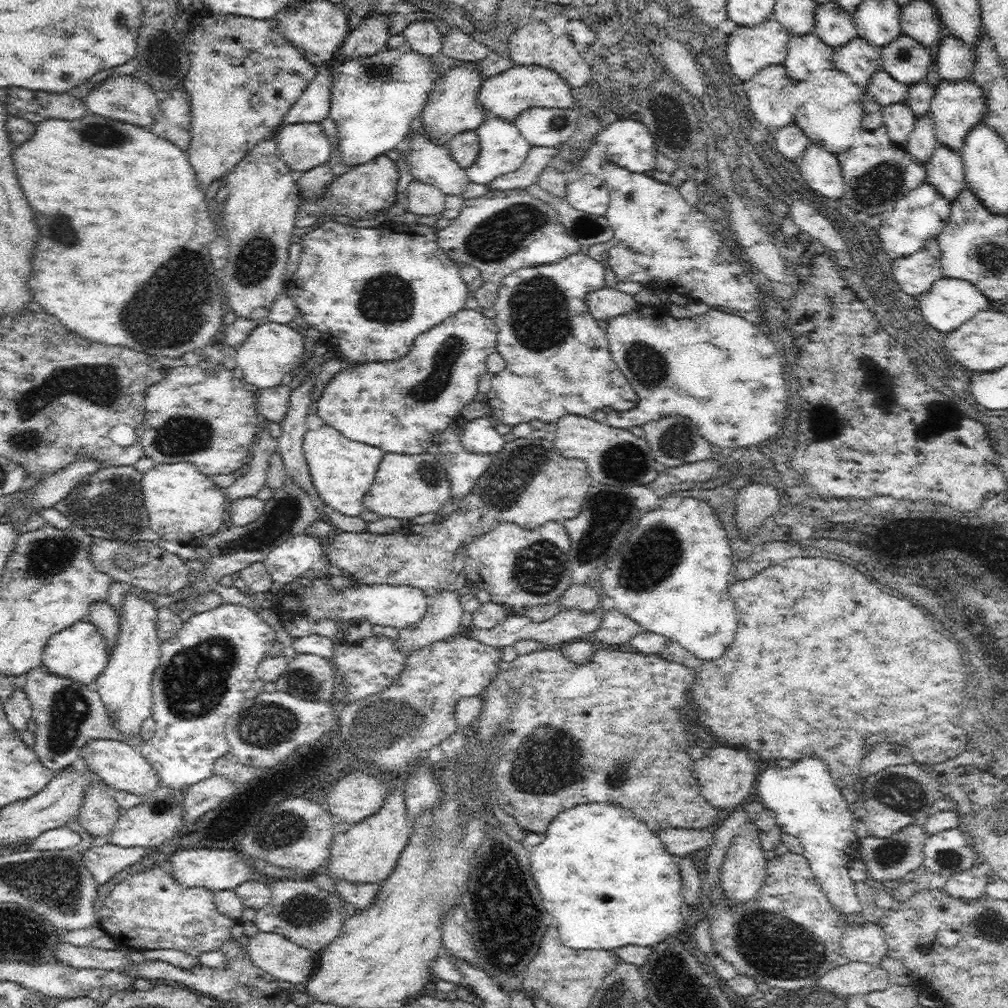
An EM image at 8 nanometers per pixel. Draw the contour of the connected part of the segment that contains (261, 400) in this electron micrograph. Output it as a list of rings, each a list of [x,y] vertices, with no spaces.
[[[284,383],[258,390],[255,400],[261,419],[281,423],[289,407],[292,390]]]

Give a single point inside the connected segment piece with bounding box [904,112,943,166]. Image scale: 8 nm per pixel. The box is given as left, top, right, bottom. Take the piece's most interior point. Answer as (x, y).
(922, 140)

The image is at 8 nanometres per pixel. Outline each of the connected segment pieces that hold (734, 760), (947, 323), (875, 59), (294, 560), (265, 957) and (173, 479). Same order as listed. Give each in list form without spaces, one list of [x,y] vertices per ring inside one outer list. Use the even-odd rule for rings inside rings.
[[[714,748],[710,756],[696,760],[696,780],[701,796],[712,806],[719,809],[738,808],[744,805],[756,782],[758,768],[744,748]]]
[[[944,278],[936,280],[924,294],[918,296],[918,306],[928,324],[932,324],[940,332],[952,332],[960,324],[968,322],[974,314],[988,310],[988,298],[980,292],[971,282],[958,278]]]
[[[856,36],[848,44],[834,47],[833,63],[862,87],[876,71],[883,69],[880,47]]]
[[[305,533],[292,536],[268,553],[263,560],[272,578],[271,592],[278,593],[308,569],[319,566],[325,558],[325,541]]]
[[[259,931],[250,937],[245,951],[264,972],[294,984],[307,983],[318,961],[316,954],[272,932]]]
[[[192,463],[155,464],[143,473],[141,487],[150,528],[162,539],[196,545],[228,524],[228,510],[222,490]]]

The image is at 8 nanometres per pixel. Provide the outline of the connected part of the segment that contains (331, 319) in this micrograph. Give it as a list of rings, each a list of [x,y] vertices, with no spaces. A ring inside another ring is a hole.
[[[330,221],[322,224],[320,228],[312,229],[302,237],[298,268],[292,279],[286,283],[290,293],[292,293],[291,298],[295,301],[296,307],[303,317],[304,326],[318,329],[321,334],[319,341],[329,347],[334,346],[336,354],[343,356],[345,360],[350,360],[351,363],[384,362],[398,359],[398,356],[406,356],[416,337],[430,328],[435,328],[436,324],[440,324],[443,320],[464,309],[464,305],[471,295],[460,276],[460,267],[453,260],[450,260],[450,257],[439,247],[436,228],[422,224],[416,225],[409,232],[408,230],[400,232],[396,226],[386,228],[386,226],[381,225],[377,228],[354,228],[340,224],[340,222]]]

